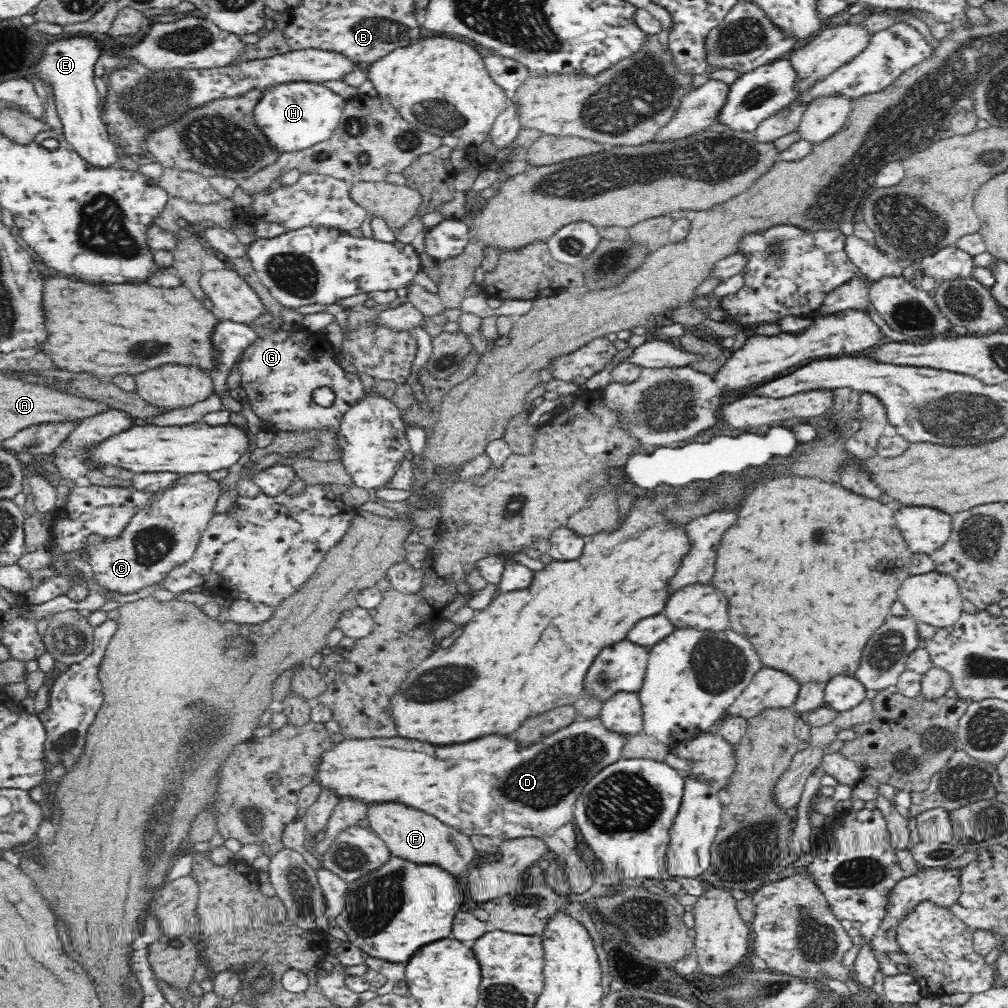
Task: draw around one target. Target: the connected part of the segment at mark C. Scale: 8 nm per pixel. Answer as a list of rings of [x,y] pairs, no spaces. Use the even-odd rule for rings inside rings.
[[[207,473],[183,475],[172,486],[154,493],[148,504],[132,516],[118,536],[106,539],[100,534],[91,534],[86,540],[85,548],[88,562],[93,570],[92,579],[101,588],[118,595],[134,594],[154,583],[160,583],[168,572],[192,558],[201,532],[214,516],[214,508],[221,493],[219,482],[209,478]]]

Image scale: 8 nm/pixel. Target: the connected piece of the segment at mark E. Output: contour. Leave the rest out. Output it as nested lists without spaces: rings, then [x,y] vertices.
[[[67,36],[51,40],[44,48],[44,56],[31,69],[31,77],[52,86],[54,104],[68,144],[92,167],[112,168],[118,165],[120,150],[107,133],[100,117],[100,95],[94,84],[94,65],[100,57],[100,43],[92,37]]]

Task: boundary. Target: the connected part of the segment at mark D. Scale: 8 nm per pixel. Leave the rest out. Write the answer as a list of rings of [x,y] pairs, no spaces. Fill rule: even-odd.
[[[599,718],[574,721],[560,728],[558,732],[546,736],[544,742],[538,742],[522,752],[518,752],[512,740],[504,738],[480,738],[468,744],[458,744],[456,748],[432,748],[430,744],[420,744],[406,738],[371,738],[342,740],[321,752],[313,768],[313,780],[322,786],[323,791],[336,794],[339,800],[354,799],[362,804],[384,804],[396,802],[415,810],[430,814],[441,822],[451,825],[469,837],[482,835],[500,836],[503,840],[534,837],[545,842],[550,856],[558,859],[562,866],[568,862],[570,891],[578,895],[586,892],[592,885],[584,860],[576,856],[576,834],[572,820],[572,804],[576,802],[583,786],[601,768],[622,758],[622,749],[626,736],[610,732],[602,726]]]

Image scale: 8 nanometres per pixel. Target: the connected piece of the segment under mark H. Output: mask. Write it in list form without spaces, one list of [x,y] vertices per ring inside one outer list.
[[[288,81],[263,91],[261,97],[253,106],[252,115],[256,126],[262,131],[269,147],[279,156],[286,152],[300,152],[328,140],[340,122],[346,101],[340,94],[336,94],[336,92],[321,83]]]

